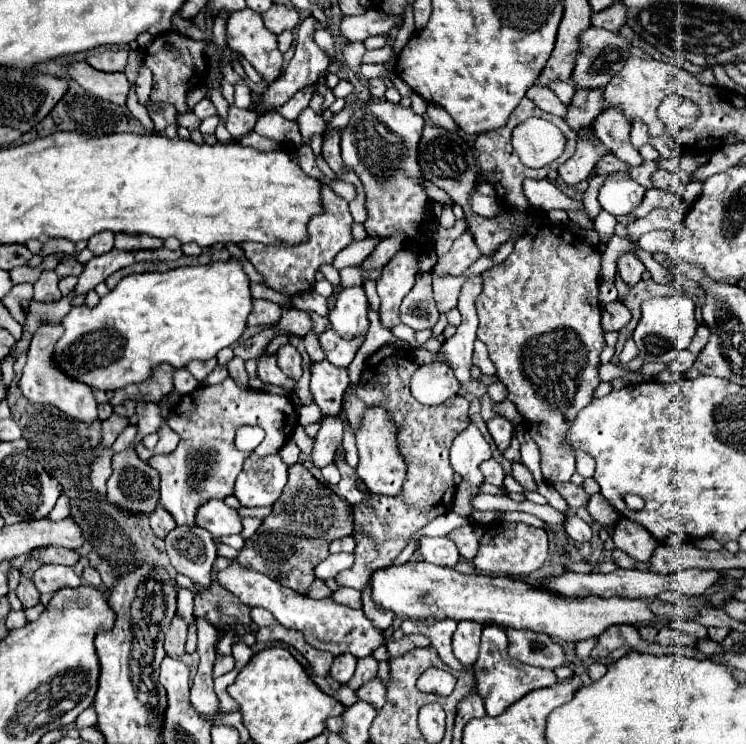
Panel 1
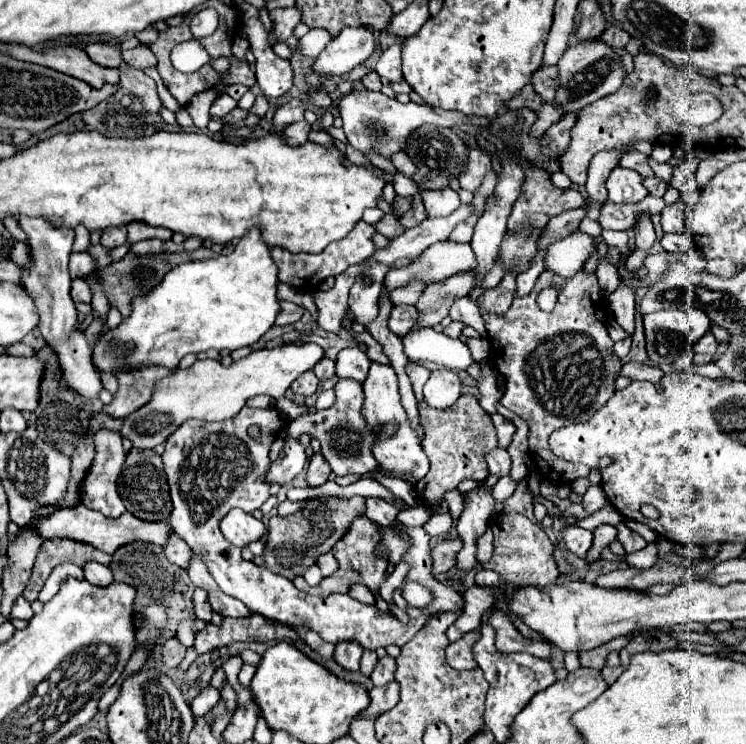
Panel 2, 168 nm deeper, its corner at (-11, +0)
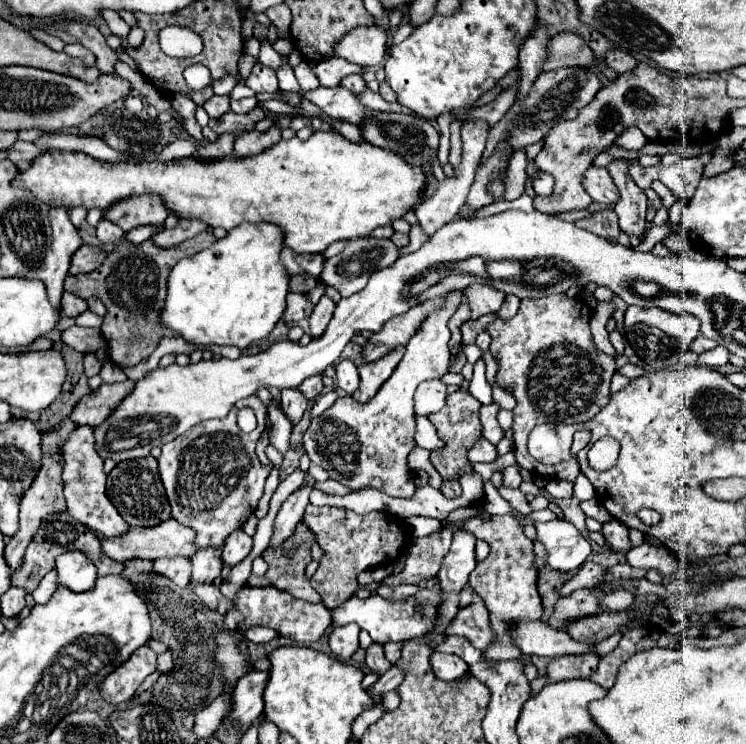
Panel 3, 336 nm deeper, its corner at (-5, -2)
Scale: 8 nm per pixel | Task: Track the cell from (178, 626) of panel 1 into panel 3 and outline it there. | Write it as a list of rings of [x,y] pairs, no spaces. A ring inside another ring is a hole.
[[[139,647],[123,665],[119,665],[105,681],[101,681],[99,691],[107,703],[119,705],[135,693],[135,689],[143,683],[143,679],[157,669],[157,655],[147,647]]]

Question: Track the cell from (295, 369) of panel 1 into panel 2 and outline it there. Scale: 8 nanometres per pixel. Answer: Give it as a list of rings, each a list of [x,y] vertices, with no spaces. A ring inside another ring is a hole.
[[[305,371],[305,375],[299,375],[299,379],[295,379],[291,383],[291,389],[295,393],[301,393],[301,395],[309,397],[317,389],[317,383],[319,383],[319,379],[315,379],[315,373],[313,371]]]

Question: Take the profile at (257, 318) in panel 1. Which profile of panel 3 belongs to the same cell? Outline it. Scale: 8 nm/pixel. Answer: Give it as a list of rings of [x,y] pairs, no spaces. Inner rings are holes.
[[[289,293],[287,297],[287,311],[283,315],[283,319],[287,321],[301,321],[307,319],[309,313],[313,313],[313,303],[299,293]]]

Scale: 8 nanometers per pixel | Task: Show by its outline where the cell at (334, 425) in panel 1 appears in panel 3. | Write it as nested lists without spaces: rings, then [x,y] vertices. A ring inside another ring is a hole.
[[[301,487],[301,489],[293,491],[289,495],[289,499],[281,505],[281,509],[275,517],[275,523],[273,523],[273,535],[271,535],[267,549],[283,545],[293,535],[297,523],[303,517],[303,511],[309,503],[309,493],[311,493],[311,487]]]

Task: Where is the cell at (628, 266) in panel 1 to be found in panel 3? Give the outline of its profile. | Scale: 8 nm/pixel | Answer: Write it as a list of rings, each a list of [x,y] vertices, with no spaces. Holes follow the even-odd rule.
[[[623,159],[611,161],[607,165],[607,169],[621,193],[621,199],[615,205],[615,213],[619,217],[621,231],[625,231],[631,241],[641,241],[643,233],[645,233],[647,197],[637,187],[637,183],[629,177],[629,173],[627,173],[629,163],[627,161],[623,161]]]

